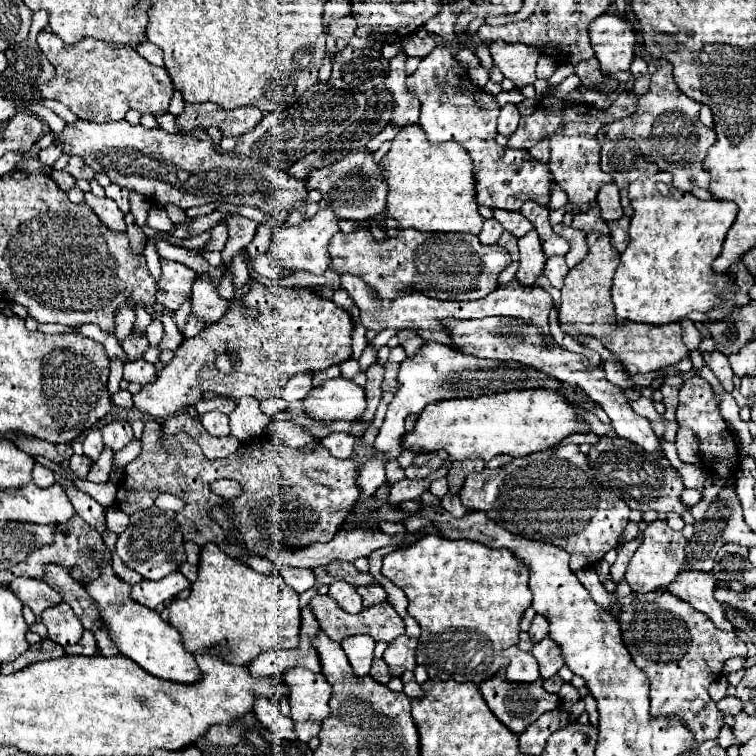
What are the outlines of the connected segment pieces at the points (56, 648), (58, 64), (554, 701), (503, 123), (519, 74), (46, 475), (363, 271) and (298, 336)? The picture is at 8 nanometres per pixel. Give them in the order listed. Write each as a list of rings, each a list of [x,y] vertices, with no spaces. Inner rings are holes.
[[[42,639],[40,643],[36,645],[30,645],[30,649],[26,653],[22,653],[16,661],[12,663],[4,663],[2,665],[2,673],[8,675],[8,673],[14,673],[14,671],[20,671],[22,667],[28,667],[36,661],[46,661],[46,659],[58,659],[64,655],[64,647],[60,647],[58,643],[52,643],[50,639]]]
[[[42,31],[36,41],[56,69],[56,75],[42,85],[42,97],[64,103],[76,117],[106,123],[124,119],[130,109],[138,109],[140,113],[150,113],[154,117],[168,111],[174,93],[168,71],[148,63],[134,47],[112,47],[110,43],[96,39],[84,39],[84,43],[68,47],[50,31]]]
[[[504,673],[496,675],[496,679],[488,679],[488,683],[482,683],[482,685],[480,685],[480,693],[482,693],[484,701],[488,703],[490,711],[498,717],[498,721],[504,723],[504,725],[506,725],[512,733],[516,733],[516,735],[520,735],[520,733],[522,733],[530,723],[534,723],[542,713],[552,711],[552,709],[556,709],[556,707],[560,705],[560,697],[558,697],[558,695],[544,691],[542,679],[538,679],[536,683],[530,683],[530,685],[526,685],[526,683],[514,685],[514,683],[508,683],[508,681],[504,679]]]
[[[504,105],[502,111],[500,111],[500,117],[498,117],[498,133],[502,135],[512,135],[514,129],[518,127],[518,121],[520,121],[520,113],[516,109],[516,105]]]
[[[498,39],[490,43],[490,53],[496,67],[500,67],[504,77],[514,81],[516,87],[522,89],[536,81],[534,71],[536,71],[536,61],[540,57],[540,51],[536,51],[536,47],[524,43],[506,43]]]
[[[34,465],[34,469],[32,469],[32,481],[34,481],[38,487],[46,489],[46,487],[52,487],[52,485],[54,485],[54,475],[52,475],[52,471],[48,471],[46,467]]]
[[[364,227],[348,235],[338,233],[332,237],[330,255],[332,269],[338,275],[360,275],[384,299],[392,299],[392,295],[398,295],[400,291],[424,291],[424,295],[444,301],[472,301],[486,297],[498,285],[498,273],[512,261],[502,247],[484,247],[474,235],[424,235],[420,231],[404,229],[398,237],[374,241]]]
[[[250,281],[250,291],[244,295],[242,303],[232,301],[232,307],[218,323],[206,327],[194,339],[182,341],[174,359],[160,371],[160,379],[144,385],[134,395],[134,407],[154,419],[166,419],[186,405],[194,405],[204,391],[236,399],[250,395],[262,401],[274,397],[296,373],[324,371],[348,361],[352,357],[352,329],[354,321],[348,311],[322,299],[316,291],[276,285],[266,287]],[[244,305],[260,309],[262,315],[258,319],[244,317]],[[214,353],[228,355],[236,371],[232,375],[220,373],[214,367]]]

